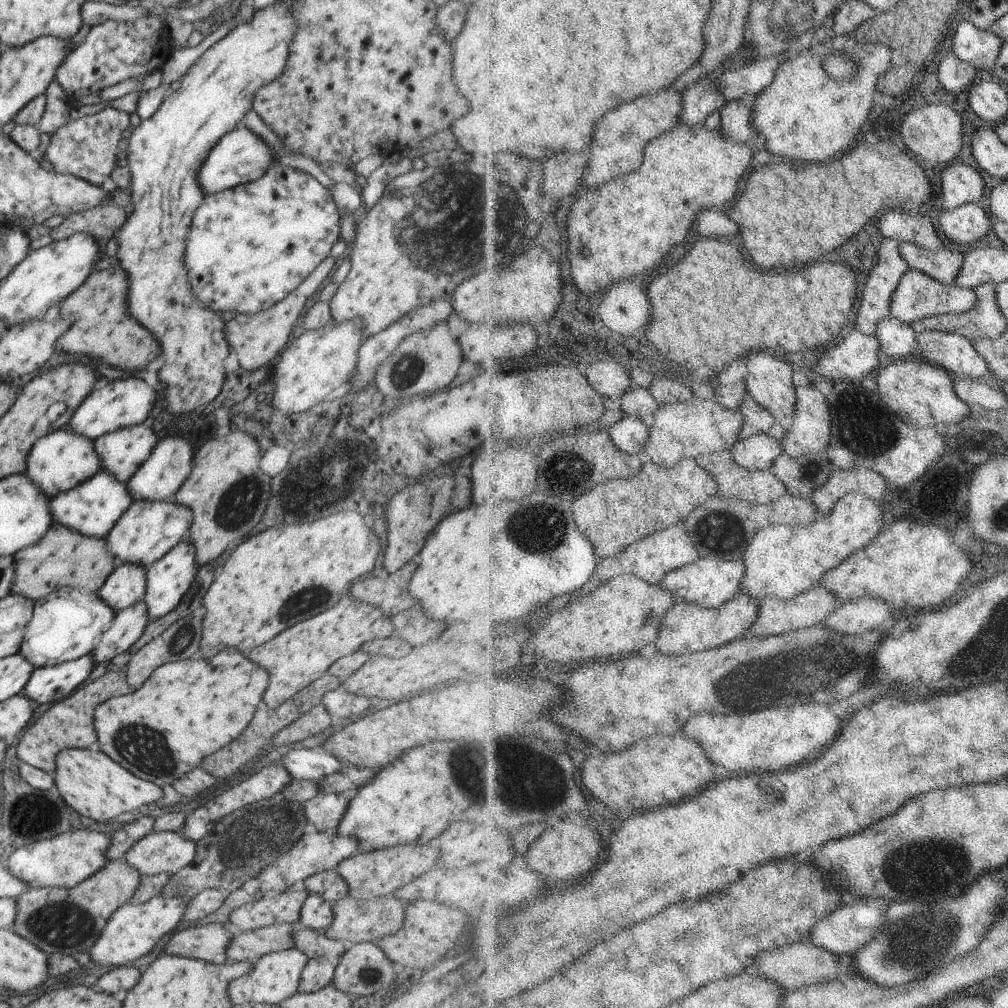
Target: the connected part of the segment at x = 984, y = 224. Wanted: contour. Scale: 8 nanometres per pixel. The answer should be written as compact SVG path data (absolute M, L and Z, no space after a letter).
M966 203L954 211L944 211L939 220L939 228L949 242L969 246L973 246L990 230L990 220L978 203Z

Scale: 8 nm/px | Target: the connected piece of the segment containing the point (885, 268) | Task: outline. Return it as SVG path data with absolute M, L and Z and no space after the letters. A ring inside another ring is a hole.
M887 239L880 251L879 263L871 274L869 284L864 292L864 299L858 318L856 319L856 328L869 335L876 335L879 330L879 324L886 318L891 318L891 310L894 303L896 291L899 290L900 283L904 276L910 271L911 264L902 252L902 243L898 239Z

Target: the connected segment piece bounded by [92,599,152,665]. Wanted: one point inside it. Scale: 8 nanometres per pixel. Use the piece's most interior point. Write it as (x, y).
(129, 623)

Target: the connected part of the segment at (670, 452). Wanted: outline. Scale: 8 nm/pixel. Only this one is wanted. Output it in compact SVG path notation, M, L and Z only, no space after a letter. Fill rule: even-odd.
M716 398L682 401L662 407L651 427L651 437L644 455L658 463L660 468L673 469L684 459L699 459L719 452L732 451L743 434L747 420L741 410L726 408Z

